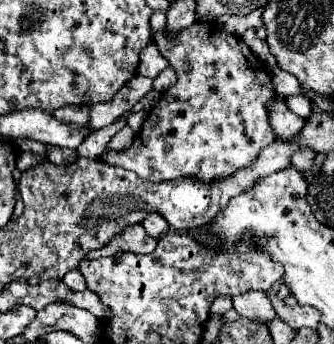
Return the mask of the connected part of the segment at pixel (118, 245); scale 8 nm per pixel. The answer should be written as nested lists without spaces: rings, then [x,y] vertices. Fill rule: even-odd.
[[[133,225],[127,227],[119,237],[115,237],[111,243],[107,243],[103,249],[91,251],[87,255],[87,259],[99,259],[99,257],[107,257],[107,255],[117,255],[117,253],[125,253],[125,251],[137,251],[137,253],[153,253],[153,249],[157,247],[157,239],[149,237],[143,229],[143,225]]]

